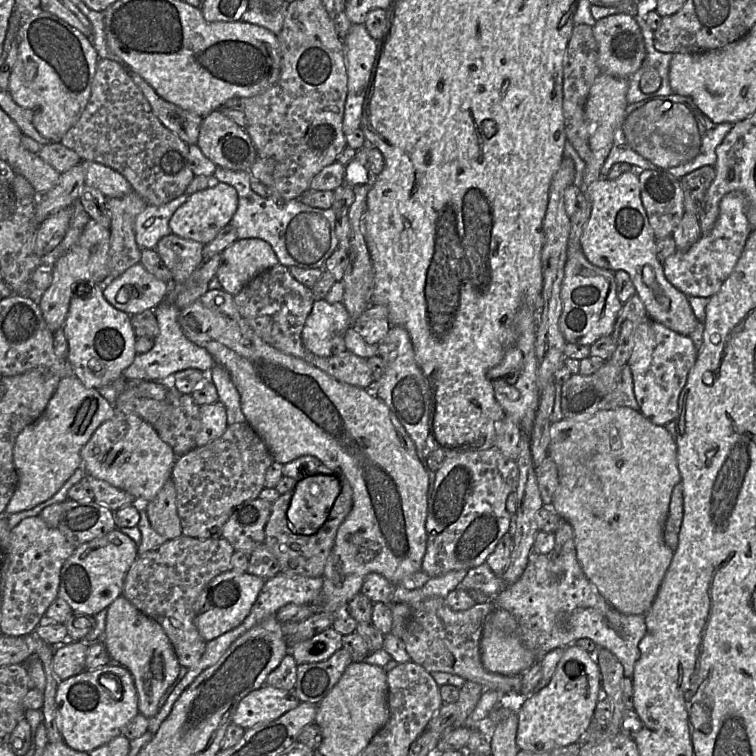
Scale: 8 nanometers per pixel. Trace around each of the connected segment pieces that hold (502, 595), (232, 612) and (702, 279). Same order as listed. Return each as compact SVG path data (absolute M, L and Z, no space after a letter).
M532 549L524 572L511 586L506 583L502 575L496 575L484 562L470 568L457 589L467 592L481 591L494 600L495 608L503 608L510 612L519 624L519 637L522 643L534 653L536 662L553 649L564 649L574 644L577 639L589 638L597 647L606 648L614 654L623 665L625 677L632 679L635 663L640 656L638 644L646 633L644 615L626 615L612 607L584 574L575 549L558 555L554 555L553 552L547 555L540 554Z
M234 570L213 578L200 593L195 604L195 625L206 642L239 626L249 615L266 580Z
M739 191L729 192L719 203L718 218L711 231L687 250L677 250L664 260L662 267L667 281L687 297L712 297L734 269L750 233L744 195Z

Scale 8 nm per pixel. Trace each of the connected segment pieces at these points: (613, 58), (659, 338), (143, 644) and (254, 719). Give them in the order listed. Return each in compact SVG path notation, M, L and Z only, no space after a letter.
M617 13L597 20L593 33L598 45L598 66L601 73L628 79L642 65L646 49L641 29L634 17Z
M647 317L636 329L634 347L627 361L640 413L653 424L664 426L678 416L678 399L688 374L695 364L697 351L689 336L683 336Z
M121 595L107 608L103 643L112 661L130 671L137 691L139 712L147 719L155 716L160 700L177 679L181 667L163 628Z
M269 685L243 697L233 715L232 723L245 729L276 720L301 703L295 693Z

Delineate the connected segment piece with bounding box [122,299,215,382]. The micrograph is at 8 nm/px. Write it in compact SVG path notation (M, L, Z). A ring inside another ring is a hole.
M165 299L153 309L155 318L159 326L159 335L154 340L150 351L136 354L133 362L122 373L122 377L128 380L147 380L168 382L171 377L179 371L195 368L208 375L215 365L212 355L192 341L183 333L178 322L180 309L173 303L168 303Z

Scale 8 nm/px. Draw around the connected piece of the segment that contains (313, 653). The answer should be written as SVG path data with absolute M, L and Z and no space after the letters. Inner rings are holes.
M328 628L290 647L290 654L297 664L322 662L343 647L342 637L333 628Z

